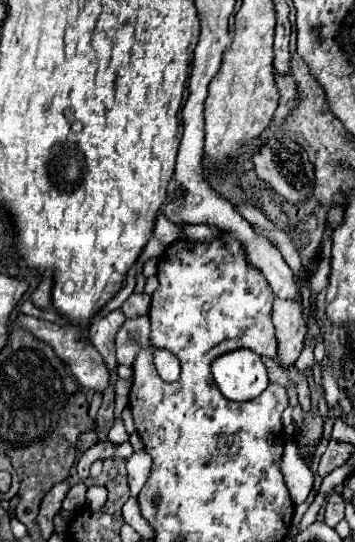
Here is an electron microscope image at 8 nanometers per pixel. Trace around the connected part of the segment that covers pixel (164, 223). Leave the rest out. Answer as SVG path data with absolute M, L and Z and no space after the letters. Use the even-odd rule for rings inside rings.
M162 213L158 214L154 227L154 236L157 236L162 244L170 244L171 236L178 239L179 232L176 224L168 220Z

